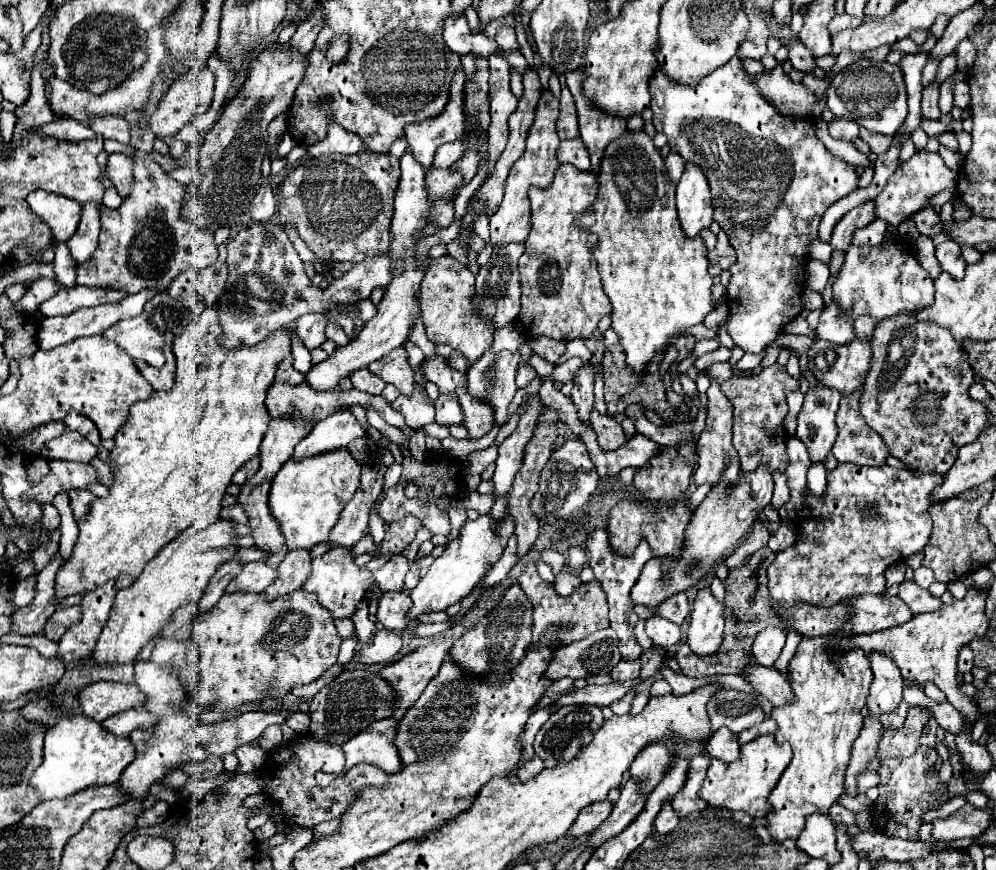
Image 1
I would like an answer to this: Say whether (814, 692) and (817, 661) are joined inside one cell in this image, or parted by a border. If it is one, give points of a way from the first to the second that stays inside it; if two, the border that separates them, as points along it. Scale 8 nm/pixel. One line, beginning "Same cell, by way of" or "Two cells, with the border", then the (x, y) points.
Same cell, by way of (816, 676)

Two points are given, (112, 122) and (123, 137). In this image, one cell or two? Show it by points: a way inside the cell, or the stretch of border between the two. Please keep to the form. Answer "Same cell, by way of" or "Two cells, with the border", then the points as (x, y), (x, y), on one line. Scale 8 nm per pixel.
Same cell, by way of (115, 131)

